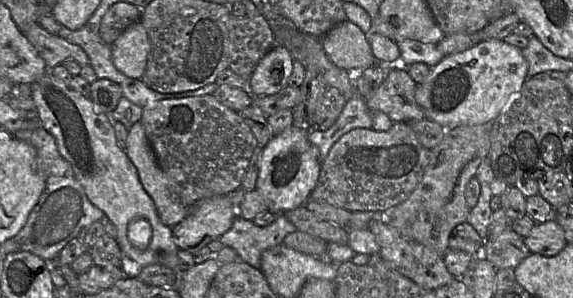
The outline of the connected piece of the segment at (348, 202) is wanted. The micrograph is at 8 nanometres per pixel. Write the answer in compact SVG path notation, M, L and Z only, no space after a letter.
M393 122L388 131L355 128L341 136L321 164L317 184L309 200L347 211L383 212L405 201L420 182L429 164L431 150L422 146L406 122Z

